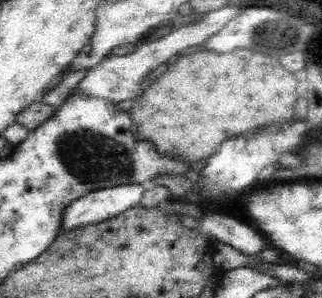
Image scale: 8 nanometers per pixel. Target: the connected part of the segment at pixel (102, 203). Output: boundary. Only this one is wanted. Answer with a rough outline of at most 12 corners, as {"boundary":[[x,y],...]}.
{"boundary":[[147,185],[97,188],[72,201],[63,231],[140,206]]}

